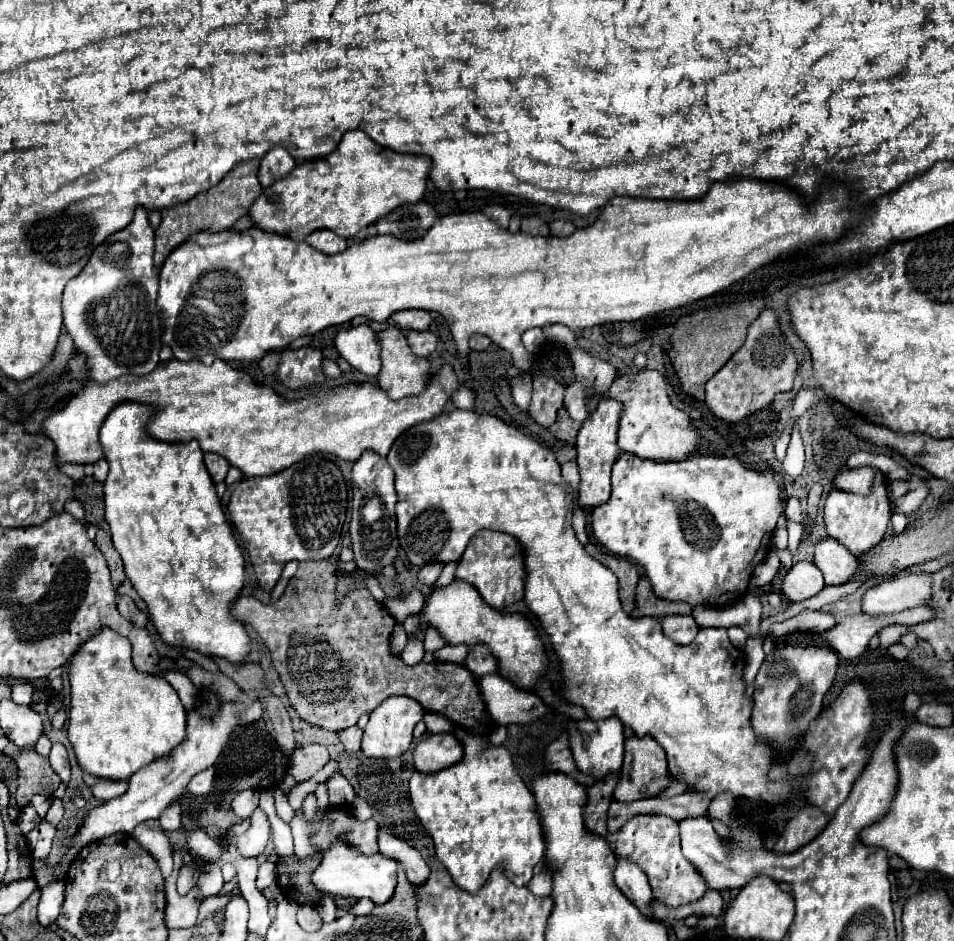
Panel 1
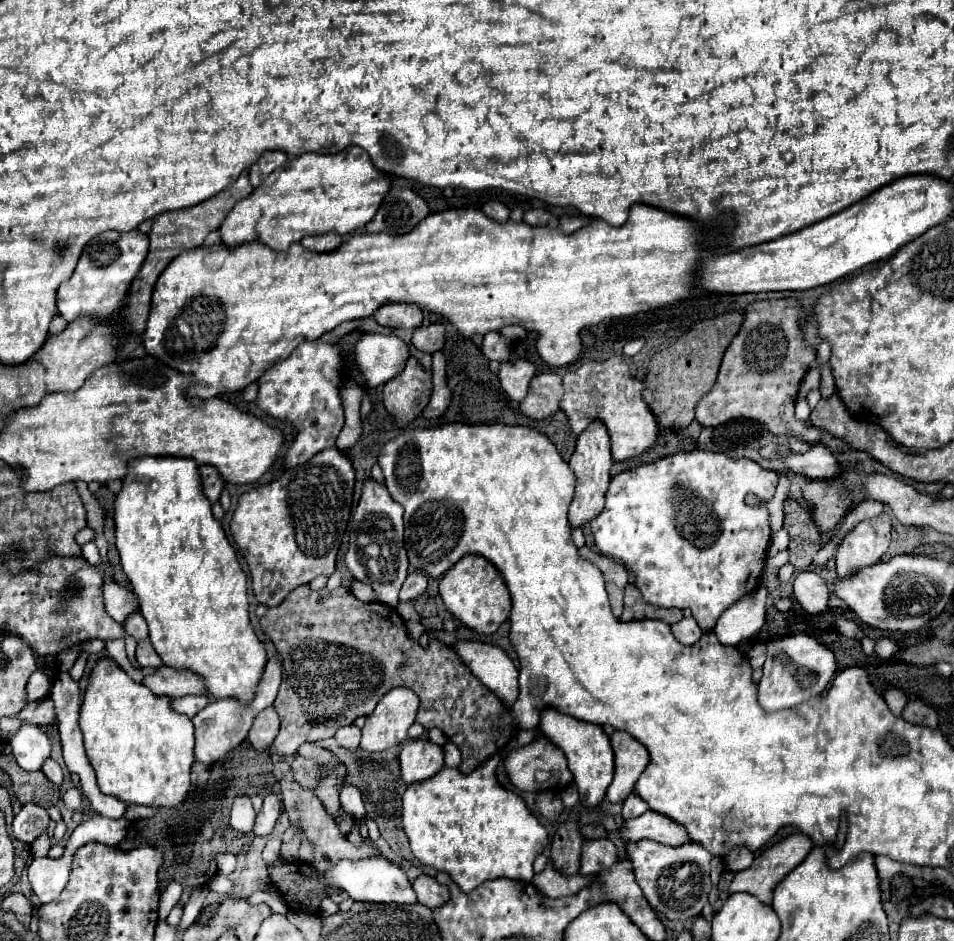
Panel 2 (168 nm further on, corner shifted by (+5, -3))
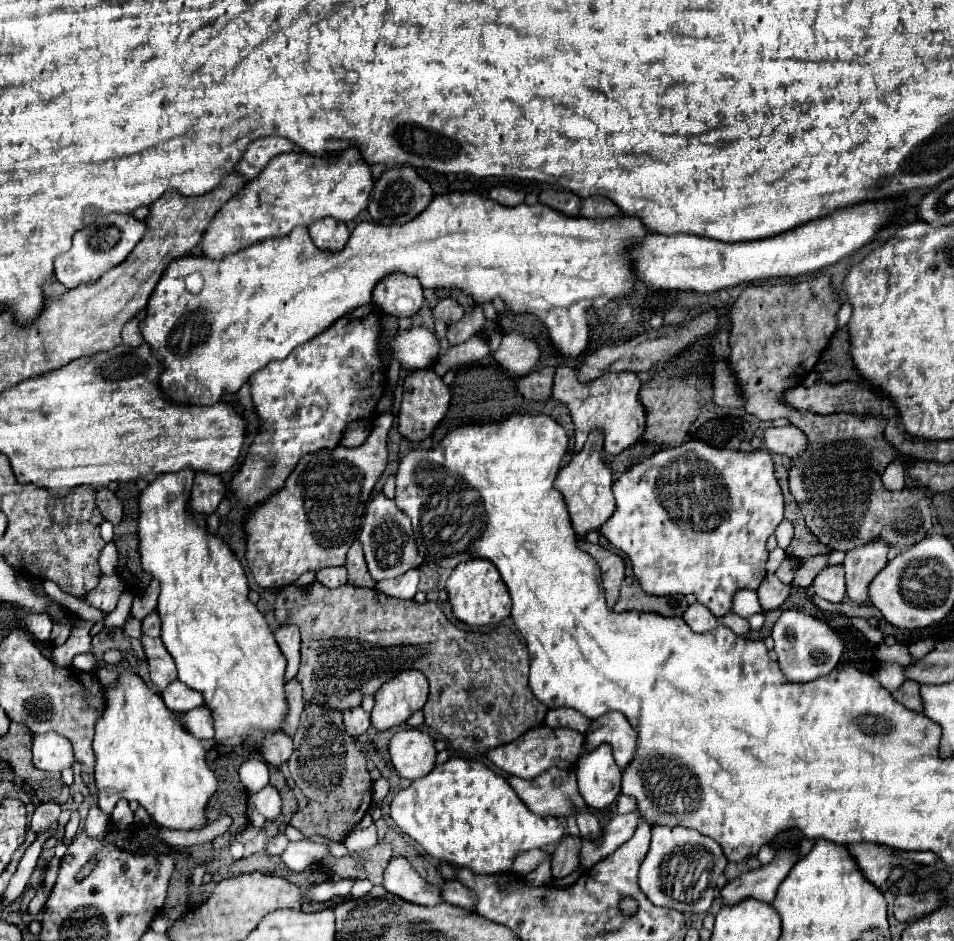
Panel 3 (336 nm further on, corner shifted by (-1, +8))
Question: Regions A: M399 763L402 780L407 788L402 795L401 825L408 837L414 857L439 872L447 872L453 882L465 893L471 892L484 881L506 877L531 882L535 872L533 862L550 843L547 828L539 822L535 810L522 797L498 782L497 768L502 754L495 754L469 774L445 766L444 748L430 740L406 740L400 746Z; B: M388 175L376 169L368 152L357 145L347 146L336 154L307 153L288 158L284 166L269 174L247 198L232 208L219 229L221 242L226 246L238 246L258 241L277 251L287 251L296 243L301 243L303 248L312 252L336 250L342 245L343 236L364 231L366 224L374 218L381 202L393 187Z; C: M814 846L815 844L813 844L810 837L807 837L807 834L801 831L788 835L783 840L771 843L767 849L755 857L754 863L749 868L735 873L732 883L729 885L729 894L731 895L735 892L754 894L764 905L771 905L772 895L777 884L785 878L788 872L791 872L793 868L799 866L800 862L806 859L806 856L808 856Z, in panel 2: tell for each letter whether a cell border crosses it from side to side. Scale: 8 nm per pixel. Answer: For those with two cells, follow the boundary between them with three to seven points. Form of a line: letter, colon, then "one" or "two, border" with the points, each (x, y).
A: two, border (445, 767), (442, 767), (434, 775), (407, 785)
B: two, border (341, 237), (335, 232), (329, 232), (320, 235), (306, 235), (301, 242)
C: one

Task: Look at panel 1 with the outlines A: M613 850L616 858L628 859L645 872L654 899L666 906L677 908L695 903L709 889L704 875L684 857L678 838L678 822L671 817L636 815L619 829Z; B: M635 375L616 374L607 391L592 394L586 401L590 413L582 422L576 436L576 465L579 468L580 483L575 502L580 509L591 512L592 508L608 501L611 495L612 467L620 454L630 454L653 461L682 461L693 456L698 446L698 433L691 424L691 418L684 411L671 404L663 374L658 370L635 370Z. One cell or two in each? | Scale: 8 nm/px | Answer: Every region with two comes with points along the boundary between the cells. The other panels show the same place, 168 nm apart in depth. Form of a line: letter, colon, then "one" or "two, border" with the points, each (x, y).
A: one
B: two, border (591, 414), (603, 397), (613, 399), (621, 407), (617, 416), (617, 445), (622, 453)

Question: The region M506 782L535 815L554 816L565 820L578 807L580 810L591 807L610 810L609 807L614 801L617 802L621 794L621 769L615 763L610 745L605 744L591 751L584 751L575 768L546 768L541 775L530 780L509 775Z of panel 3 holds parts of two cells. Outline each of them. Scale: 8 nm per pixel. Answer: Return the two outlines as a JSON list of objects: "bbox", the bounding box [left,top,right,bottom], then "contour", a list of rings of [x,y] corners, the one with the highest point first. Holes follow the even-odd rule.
[{"bbox":[575,745,621,810],"contour":[[[600,745],[594,750],[584,751],[584,754],[579,758],[575,765],[575,772],[577,773],[577,783],[579,787],[580,796],[584,798],[587,808],[597,810],[610,810],[609,807],[617,802],[618,796],[621,794],[621,769],[616,765],[610,745]]]},{"bbox":[506,768,587,820],"contour":[[[546,768],[546,771],[543,771],[541,775],[530,780],[509,775],[506,782],[509,783],[510,787],[512,787],[516,795],[518,795],[518,798],[523,801],[526,807],[535,813],[535,815],[554,816],[565,820],[565,818],[571,815],[574,809],[578,809],[578,807],[580,807],[580,810],[587,808],[584,798],[580,796],[575,768]]]}]

